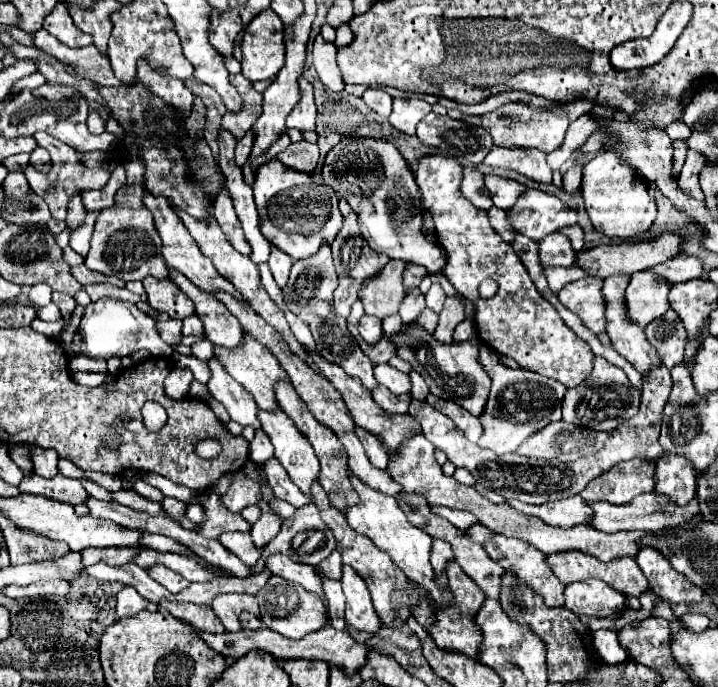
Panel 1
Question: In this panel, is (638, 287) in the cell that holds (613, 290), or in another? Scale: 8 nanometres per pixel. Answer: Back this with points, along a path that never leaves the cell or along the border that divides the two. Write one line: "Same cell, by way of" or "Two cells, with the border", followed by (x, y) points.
Two cells, with the border (631, 275), (631, 281), (627, 286), (627, 291), (624, 293), (624, 303), (627, 307), (628, 319), (632, 319), (640, 327), (646, 327)

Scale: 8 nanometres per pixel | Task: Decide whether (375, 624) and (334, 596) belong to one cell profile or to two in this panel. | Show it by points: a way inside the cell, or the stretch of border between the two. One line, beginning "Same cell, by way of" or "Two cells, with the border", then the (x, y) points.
Two cells, with the border (340, 581), (340, 583), (342, 584), (344, 595), (346, 596), (346, 608), (344, 613), (344, 619), (347, 628)

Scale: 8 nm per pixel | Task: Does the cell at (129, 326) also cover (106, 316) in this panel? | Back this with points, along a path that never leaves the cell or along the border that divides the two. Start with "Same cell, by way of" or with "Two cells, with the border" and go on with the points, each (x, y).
Same cell, by way of (118, 325)

